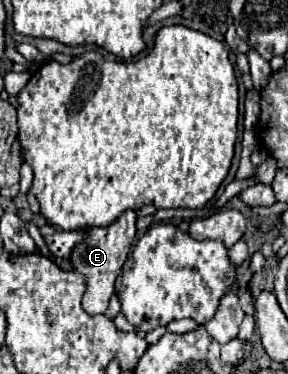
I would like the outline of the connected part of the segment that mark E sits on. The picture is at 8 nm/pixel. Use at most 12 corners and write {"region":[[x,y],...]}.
{"region":[[136,211],[86,227],[68,259],[82,307],[104,315],[136,237]]}

